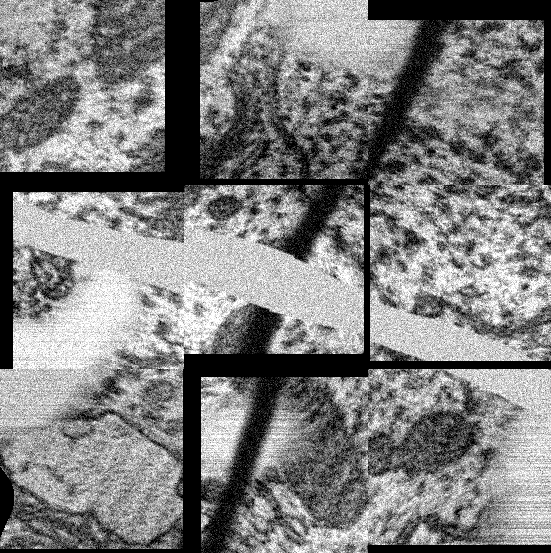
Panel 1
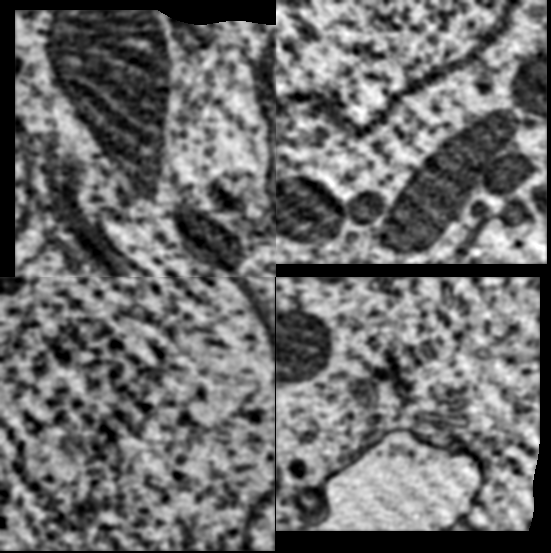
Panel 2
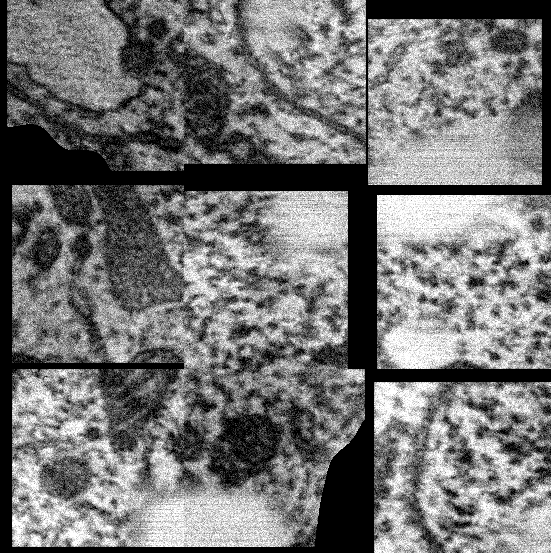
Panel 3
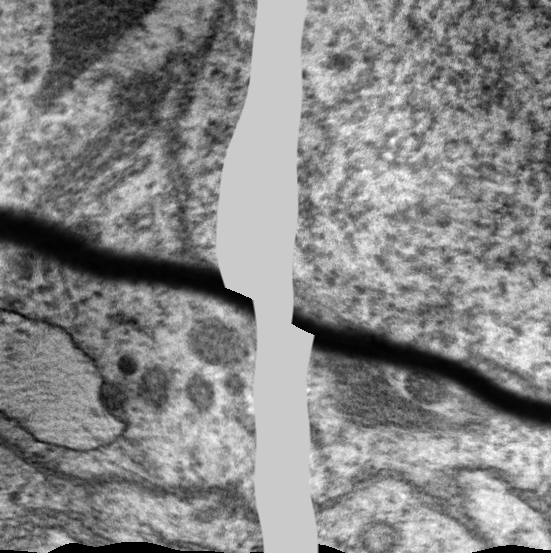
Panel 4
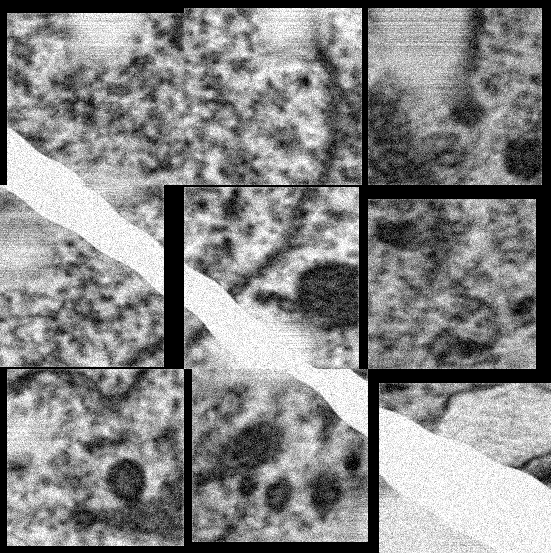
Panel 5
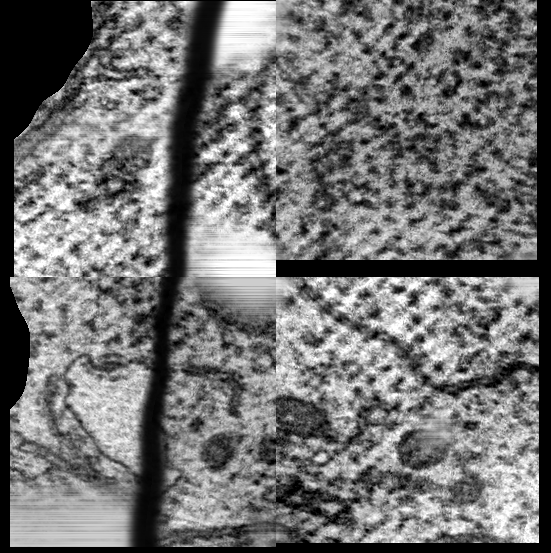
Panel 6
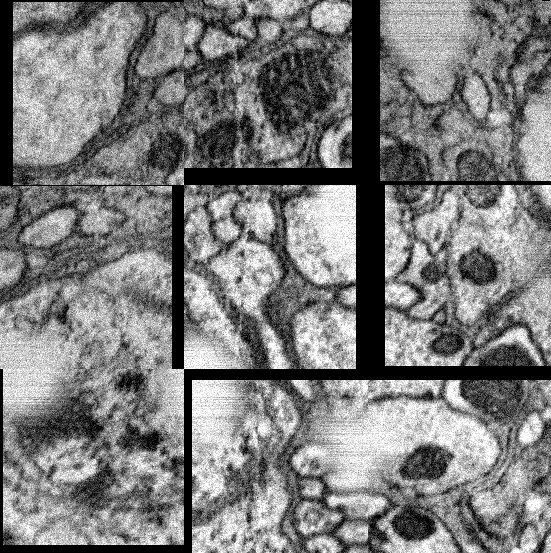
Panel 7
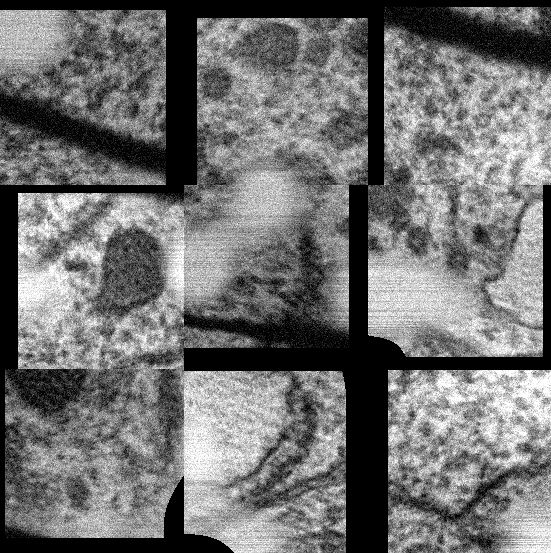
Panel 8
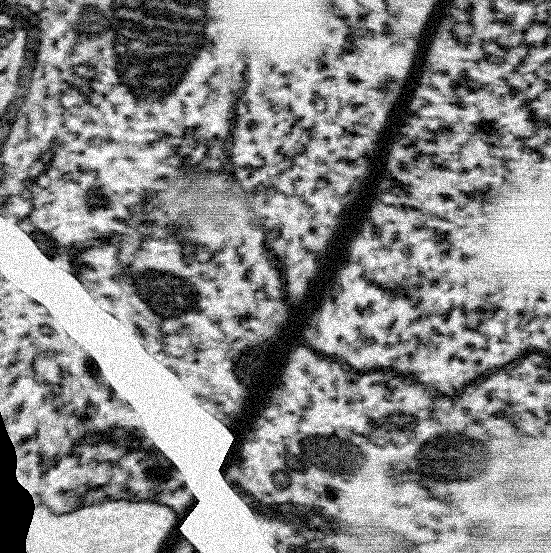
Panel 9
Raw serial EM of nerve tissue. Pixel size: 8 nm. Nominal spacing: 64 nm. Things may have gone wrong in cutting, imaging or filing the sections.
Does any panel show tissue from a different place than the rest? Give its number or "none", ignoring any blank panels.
7

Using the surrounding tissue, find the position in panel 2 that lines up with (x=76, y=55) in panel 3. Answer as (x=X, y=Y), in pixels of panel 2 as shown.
(x=366, y=519)

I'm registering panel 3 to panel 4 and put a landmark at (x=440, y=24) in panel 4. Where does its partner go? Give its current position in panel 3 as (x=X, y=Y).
(x=221, y=234)

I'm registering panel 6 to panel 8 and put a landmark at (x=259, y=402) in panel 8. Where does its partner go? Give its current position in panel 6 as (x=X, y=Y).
(x=101, y=393)

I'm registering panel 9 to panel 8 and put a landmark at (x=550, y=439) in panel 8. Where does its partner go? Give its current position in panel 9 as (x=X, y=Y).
(x=343, y=332)

